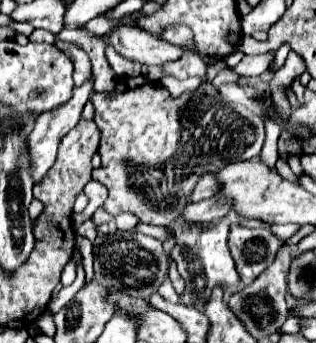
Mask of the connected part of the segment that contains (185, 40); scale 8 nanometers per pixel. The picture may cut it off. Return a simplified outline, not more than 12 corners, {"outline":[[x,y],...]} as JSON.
{"outline":[[175,24],[161,34],[165,40],[195,50],[193,32]]}

